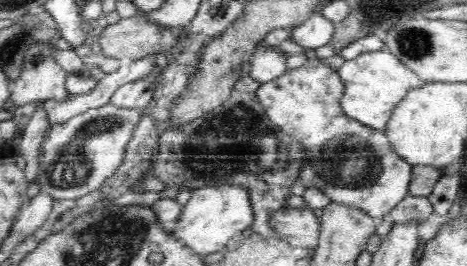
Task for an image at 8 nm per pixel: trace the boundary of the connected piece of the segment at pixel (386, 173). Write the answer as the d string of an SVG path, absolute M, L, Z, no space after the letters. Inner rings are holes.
M309 61L305 67L288 71L272 82L261 84L257 95L271 120L304 145L308 164L302 167L301 178L305 181L305 186L317 186L333 201L356 204L370 213L370 216L380 219L409 193L413 164L394 152L393 144L385 132L372 131L343 115L339 103L342 92L342 81L336 71L319 62Z

